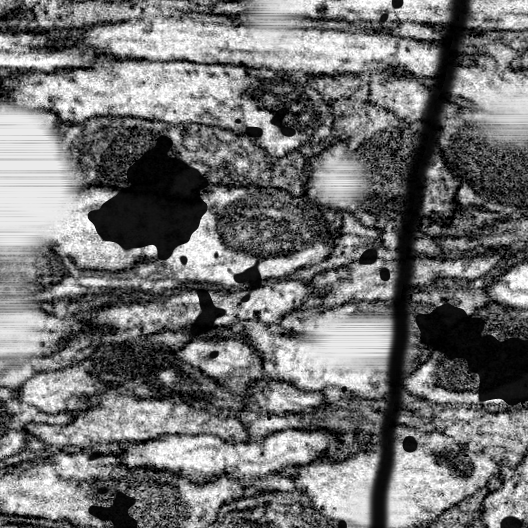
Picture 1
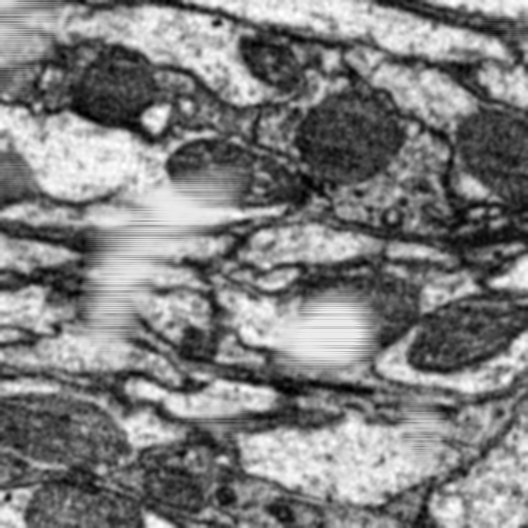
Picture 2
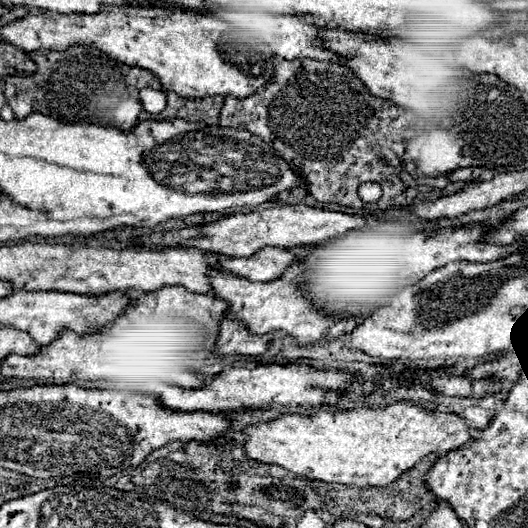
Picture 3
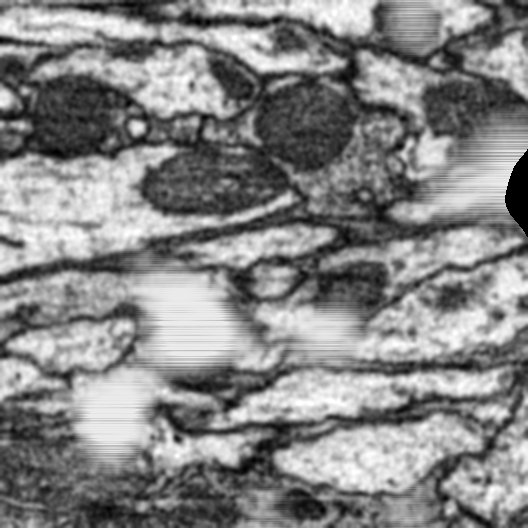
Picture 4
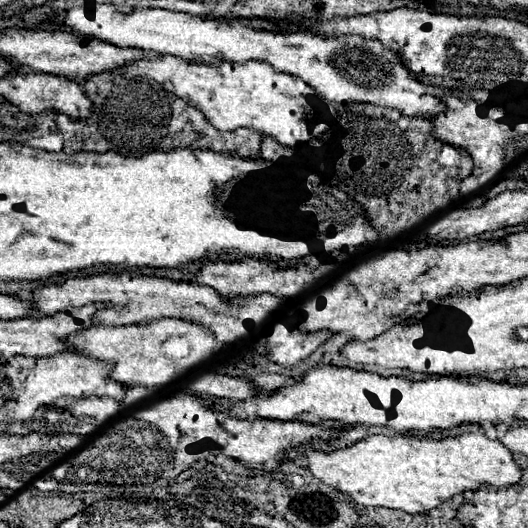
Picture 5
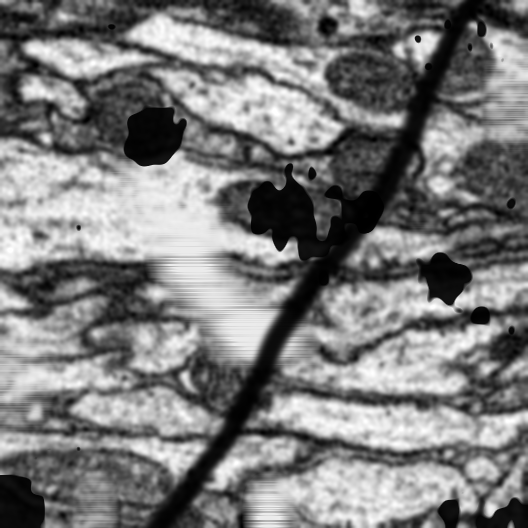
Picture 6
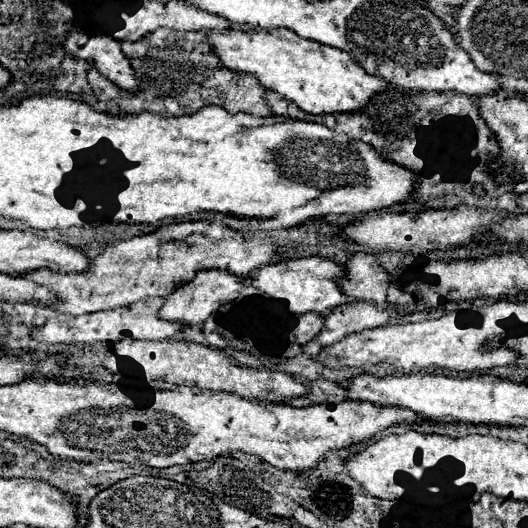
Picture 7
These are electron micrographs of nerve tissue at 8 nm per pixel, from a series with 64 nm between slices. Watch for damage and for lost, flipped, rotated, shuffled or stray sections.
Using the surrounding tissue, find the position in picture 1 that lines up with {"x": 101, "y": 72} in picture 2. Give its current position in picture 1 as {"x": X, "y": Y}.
{"x": 121, "y": 141}

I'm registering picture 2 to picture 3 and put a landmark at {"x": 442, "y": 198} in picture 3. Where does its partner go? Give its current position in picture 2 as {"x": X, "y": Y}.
{"x": 463, "y": 232}

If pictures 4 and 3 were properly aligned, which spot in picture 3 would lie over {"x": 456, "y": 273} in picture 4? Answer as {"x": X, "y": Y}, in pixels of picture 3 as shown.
{"x": 455, "y": 274}

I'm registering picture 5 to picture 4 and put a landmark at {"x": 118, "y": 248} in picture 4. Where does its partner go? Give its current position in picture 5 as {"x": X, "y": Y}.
{"x": 172, "y": 258}

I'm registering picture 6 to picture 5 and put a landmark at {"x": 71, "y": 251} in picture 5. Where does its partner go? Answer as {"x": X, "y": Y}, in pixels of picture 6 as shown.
{"x": 54, "y": 244}

